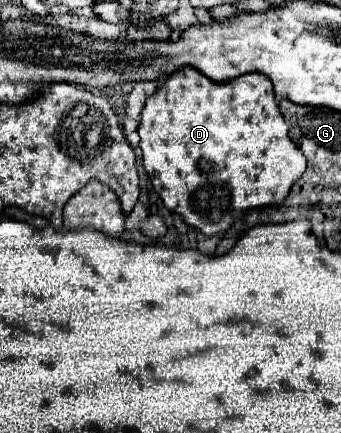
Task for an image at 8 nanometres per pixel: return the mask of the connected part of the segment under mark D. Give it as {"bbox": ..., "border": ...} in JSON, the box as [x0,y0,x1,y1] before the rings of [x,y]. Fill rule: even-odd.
{"bbox":[139,68,305,236],"border":[[[181,68],[179,72],[171,74],[145,102],[145,108],[141,112],[141,124],[139,124],[139,136],[141,136],[141,142],[139,142],[139,148],[141,148],[141,158],[143,158],[143,168],[155,188],[155,192],[161,196],[163,204],[167,210],[171,212],[177,212],[183,216],[183,220],[197,228],[199,232],[207,234],[207,236],[213,236],[213,234],[221,234],[221,232],[227,232],[233,222],[237,218],[241,218],[247,210],[251,208],[259,208],[259,206],[269,206],[269,204],[281,204],[287,194],[291,192],[291,186],[303,176],[305,172],[305,156],[301,154],[301,150],[289,140],[287,136],[287,124],[283,120],[283,114],[279,110],[279,104],[275,100],[275,92],[273,92],[273,84],[267,76],[259,74],[259,72],[251,72],[251,74],[243,74],[235,80],[229,80],[229,82],[213,82],[209,80],[207,76],[203,76],[199,70],[195,68]]]}

